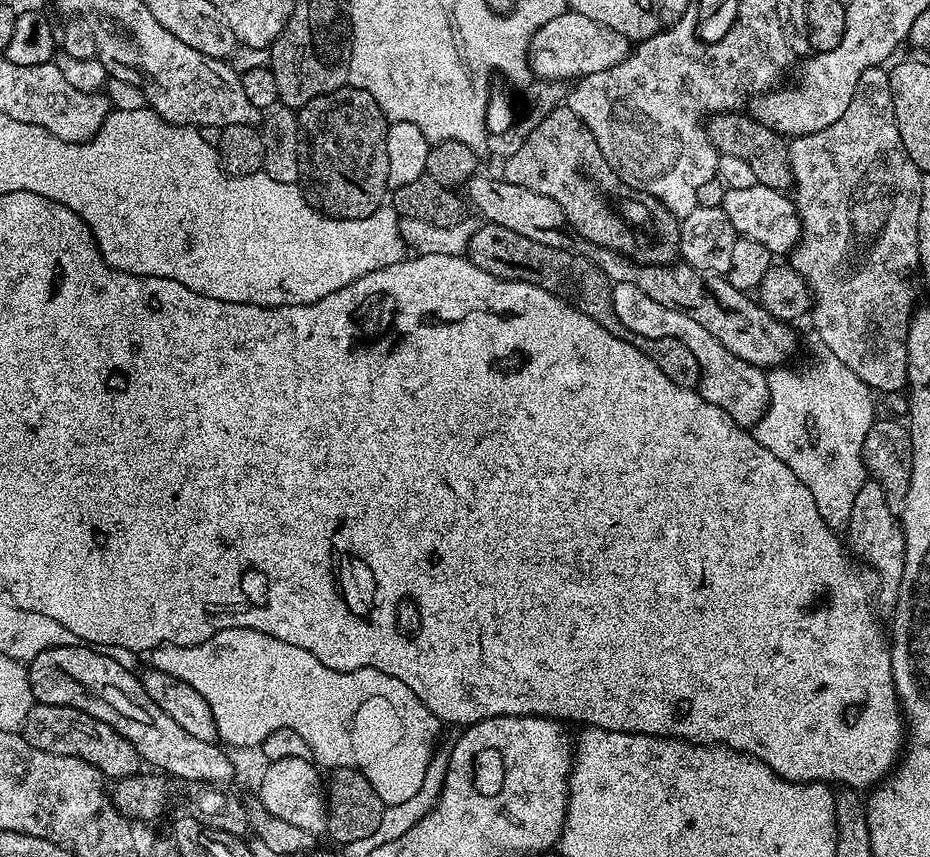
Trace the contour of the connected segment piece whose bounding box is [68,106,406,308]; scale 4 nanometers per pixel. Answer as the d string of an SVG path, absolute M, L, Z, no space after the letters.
M145 106L138 110L112 110L109 111L108 117L102 122L102 126L97 130L96 135L92 139L85 141L86 145L86 162L82 162L82 168L88 170L90 176L100 176L100 178L92 178L88 180L88 188L78 188L78 198L72 200L72 205L68 207L70 210L74 210L74 214L78 214L86 222L88 229L92 231L92 237L96 239L96 248L100 252L100 257L107 262L107 264L114 270L119 272L125 272L126 274L134 274L135 276L157 276L158 278L170 278L174 282L182 282L182 286L189 288L191 292L197 292L202 294L206 298L218 298L222 302L238 302L239 304L257 304L258 306L266 306L267 308L277 308L278 306L302 306L303 304L313 304L318 302L322 298L326 298L326 294L334 294L338 290L342 290L342 286L350 286L350 282L354 282L358 278L362 278L366 274L370 274L374 270L379 268L385 268L386 266L394 266L399 260L405 259L406 249L404 246L404 240L400 237L400 221L401 217L398 215L395 208L391 206L381 206L374 214L370 214L366 218L361 220L333 220L330 216L325 216L323 212L317 210L306 199L303 191L299 192L299 187L296 184L287 184L286 182L274 182L274 178L270 178L263 172L263 170L250 174L249 176L229 176L220 166L220 153L217 145L213 143L211 139L199 127L189 126L187 124L167 124L159 114L152 111L151 108Z

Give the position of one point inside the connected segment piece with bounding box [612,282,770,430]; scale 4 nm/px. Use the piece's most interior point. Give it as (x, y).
(738, 388)

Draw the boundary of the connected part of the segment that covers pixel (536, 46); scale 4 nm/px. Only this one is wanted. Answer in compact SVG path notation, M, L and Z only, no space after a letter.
M569 10L558 18L550 18L550 22L546 22L546 26L534 34L526 60L532 63L532 72L536 75L533 77L544 82L570 82L575 78L610 70L610 66L618 66L629 51L630 42L622 34L611 32L606 25L594 22L594 18L586 18L584 14Z

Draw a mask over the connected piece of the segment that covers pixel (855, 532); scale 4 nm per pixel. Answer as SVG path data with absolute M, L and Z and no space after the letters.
M865 479L862 490L858 490L854 498L854 510L850 510L850 522L846 529L846 547L853 557L872 569L878 585L879 603L881 600L888 610L895 609L906 566L906 542L897 513L886 506L886 494L877 480Z

